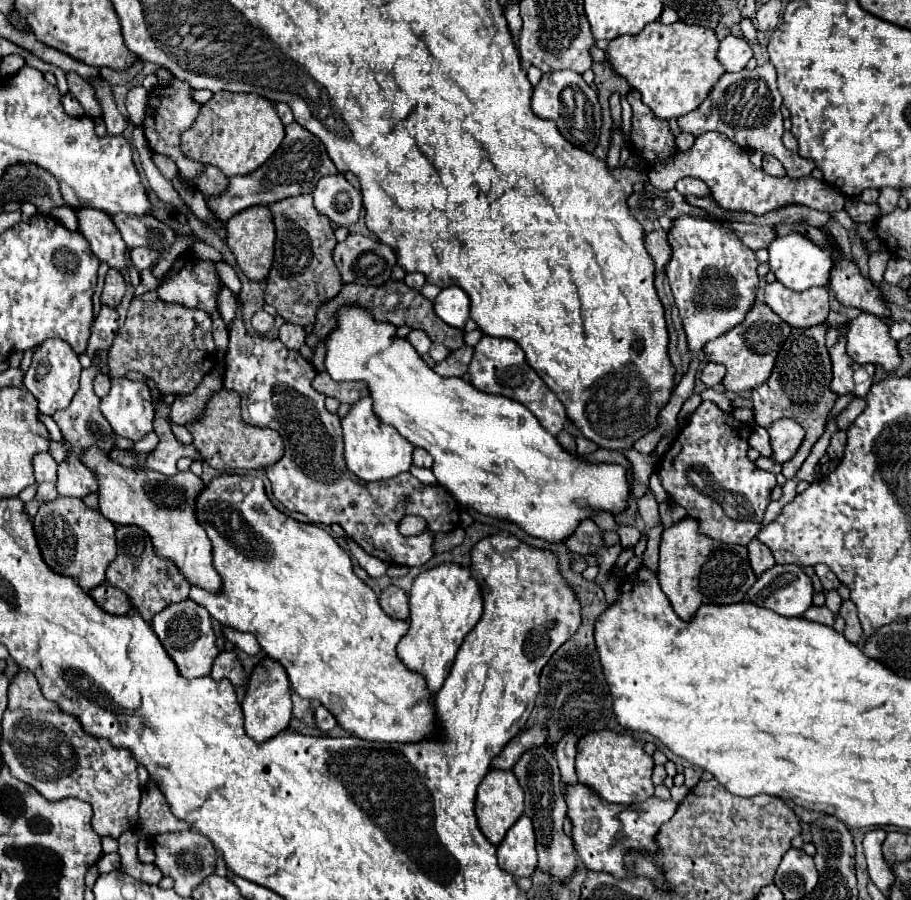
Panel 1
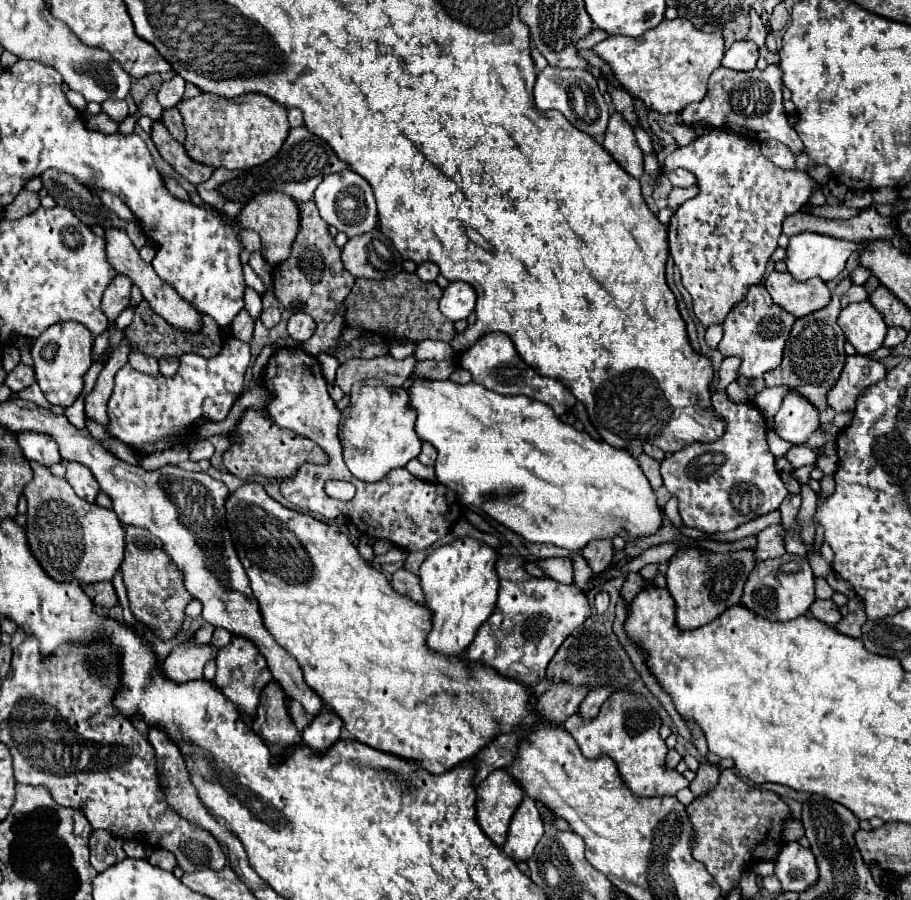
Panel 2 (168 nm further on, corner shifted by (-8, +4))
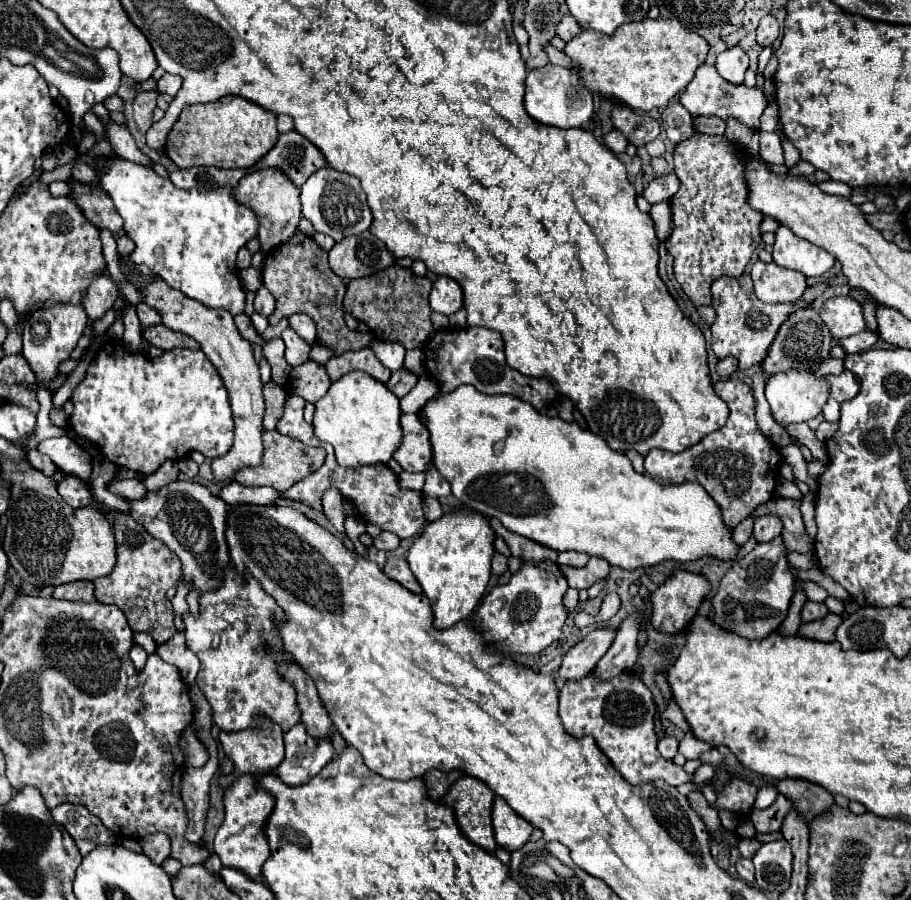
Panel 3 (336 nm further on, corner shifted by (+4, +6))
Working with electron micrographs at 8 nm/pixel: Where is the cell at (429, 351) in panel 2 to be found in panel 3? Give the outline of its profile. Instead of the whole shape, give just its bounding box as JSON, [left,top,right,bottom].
[371,341,405,371]

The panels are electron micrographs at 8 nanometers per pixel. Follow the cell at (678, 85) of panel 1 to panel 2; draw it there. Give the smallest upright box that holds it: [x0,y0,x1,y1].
[593,19,725,115]

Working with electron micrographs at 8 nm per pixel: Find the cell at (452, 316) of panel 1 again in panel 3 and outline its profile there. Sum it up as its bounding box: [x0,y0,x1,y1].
[429,277,463,315]

